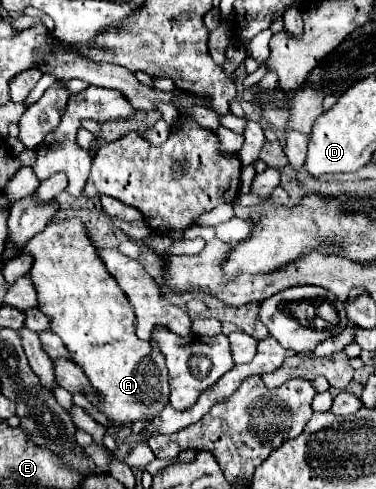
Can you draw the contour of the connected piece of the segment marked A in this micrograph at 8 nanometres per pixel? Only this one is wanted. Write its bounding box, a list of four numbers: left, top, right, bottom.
[22,221,170,425]

